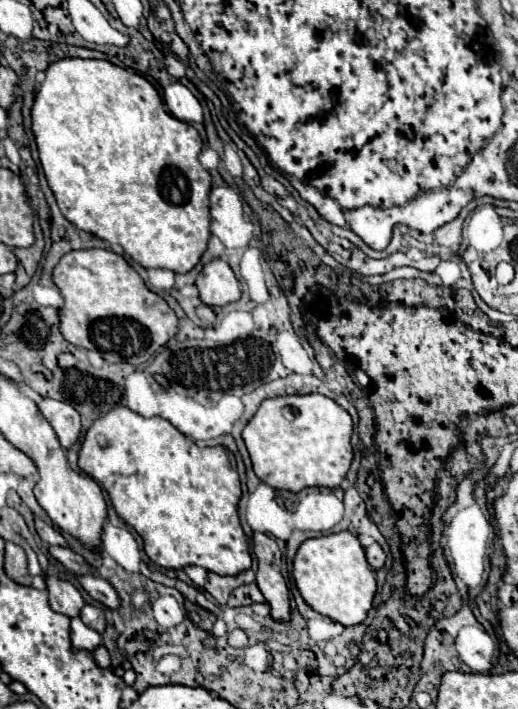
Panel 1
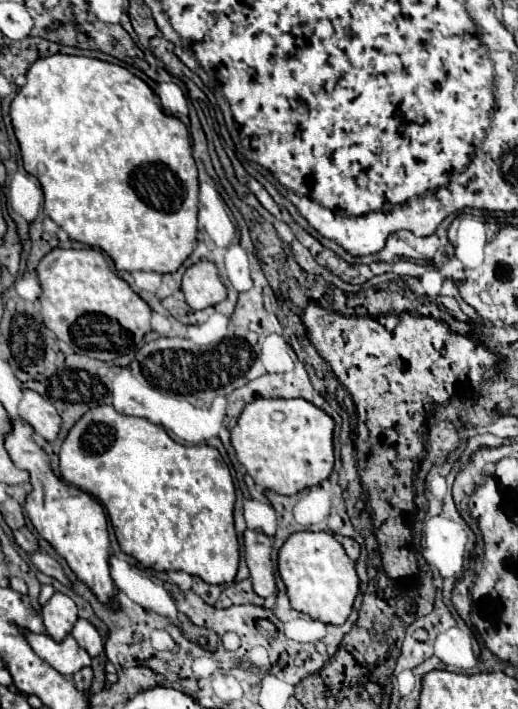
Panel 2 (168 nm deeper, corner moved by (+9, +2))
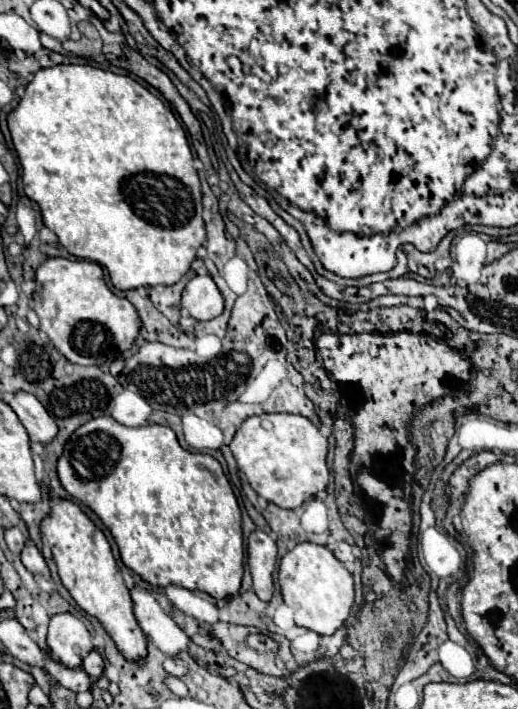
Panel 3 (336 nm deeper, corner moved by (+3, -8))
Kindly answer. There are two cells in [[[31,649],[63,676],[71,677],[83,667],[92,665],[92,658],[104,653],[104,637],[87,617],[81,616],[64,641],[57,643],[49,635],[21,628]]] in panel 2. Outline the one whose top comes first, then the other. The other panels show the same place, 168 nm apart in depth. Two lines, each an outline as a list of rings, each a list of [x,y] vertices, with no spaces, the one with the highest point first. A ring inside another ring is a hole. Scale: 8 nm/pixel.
[[[81,616],[76,621],[70,634],[77,641],[79,647],[85,650],[91,658],[97,657],[100,653],[104,653],[104,637],[87,620],[87,617]]]
[[[21,628],[21,631],[34,653],[63,676],[70,678],[83,667],[92,665],[91,656],[79,647],[71,634],[67,635],[61,643],[57,643],[49,635],[24,628]]]

